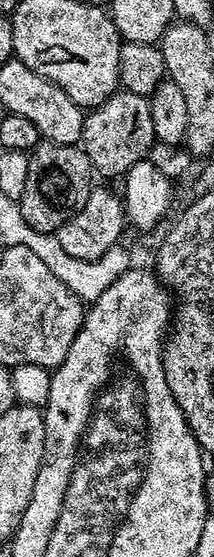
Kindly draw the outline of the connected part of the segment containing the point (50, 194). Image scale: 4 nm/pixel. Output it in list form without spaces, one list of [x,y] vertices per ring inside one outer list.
[[[41,142],[32,149],[26,170],[26,190],[18,207],[22,218],[35,232],[55,234],[86,202],[94,187],[94,169],[83,147],[76,144]]]

